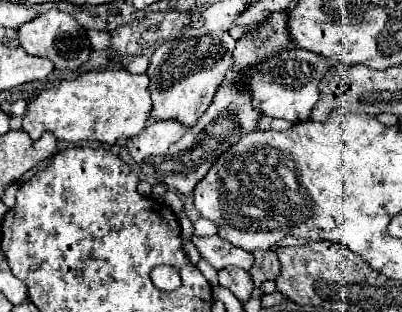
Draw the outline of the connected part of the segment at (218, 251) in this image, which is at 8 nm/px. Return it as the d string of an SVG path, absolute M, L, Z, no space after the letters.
M194 236L192 242L196 244L198 252L202 254L204 260L208 260L216 270L226 268L226 266L240 266L244 270L250 270L254 256L246 250L240 250L236 246L232 246L228 240L216 236L204 238L204 236Z

